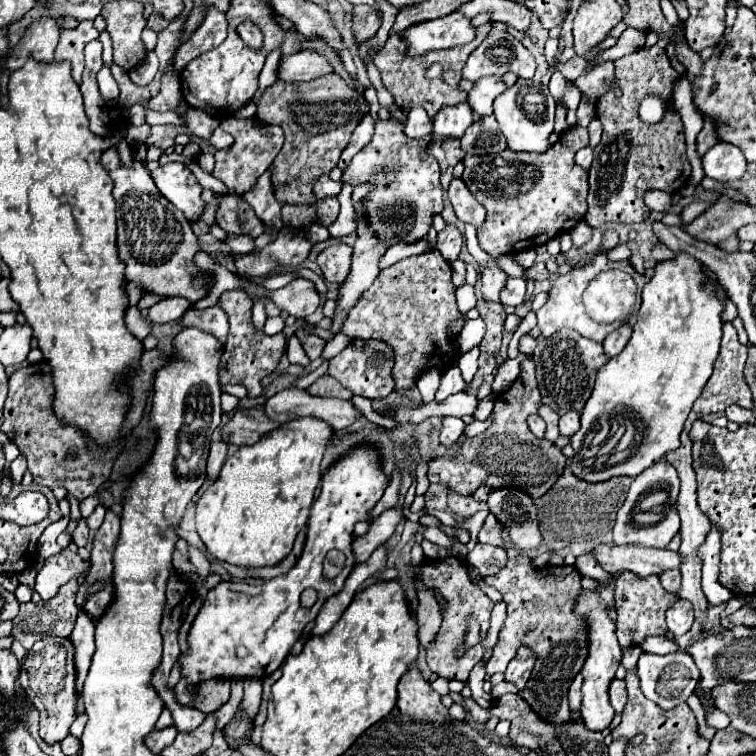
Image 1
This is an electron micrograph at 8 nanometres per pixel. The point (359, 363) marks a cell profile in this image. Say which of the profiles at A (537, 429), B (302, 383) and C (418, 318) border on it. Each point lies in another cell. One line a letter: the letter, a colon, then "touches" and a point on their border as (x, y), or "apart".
A: apart
B: touches (327, 366)
C: touches (391, 349)

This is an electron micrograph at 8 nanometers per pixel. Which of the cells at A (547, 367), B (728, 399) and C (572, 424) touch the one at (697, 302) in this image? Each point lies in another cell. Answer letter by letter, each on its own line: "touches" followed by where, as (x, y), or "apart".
A: touches (593, 384)
B: touches (712, 367)
C: touches (579, 425)

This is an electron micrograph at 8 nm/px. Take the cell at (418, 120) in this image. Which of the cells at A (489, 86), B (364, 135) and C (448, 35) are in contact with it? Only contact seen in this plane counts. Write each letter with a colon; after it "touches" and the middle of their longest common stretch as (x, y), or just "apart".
A: apart
B: apart
C: apart

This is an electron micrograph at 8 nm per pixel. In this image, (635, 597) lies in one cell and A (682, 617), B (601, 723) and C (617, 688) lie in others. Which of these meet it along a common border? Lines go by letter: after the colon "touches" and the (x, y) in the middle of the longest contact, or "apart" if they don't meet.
A: touches (665, 614)
B: touches (616, 636)
C: apart

